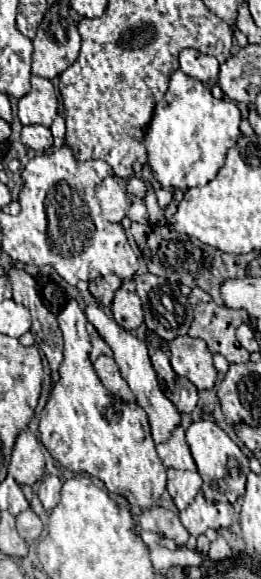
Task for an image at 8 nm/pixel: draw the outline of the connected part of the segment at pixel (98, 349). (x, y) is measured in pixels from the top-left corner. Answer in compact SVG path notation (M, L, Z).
M88 323L88 333L90 333L90 343L92 343L92 351L90 351L90 361L96 361L100 355L112 355L110 347L104 343L104 339L98 335L98 331Z

